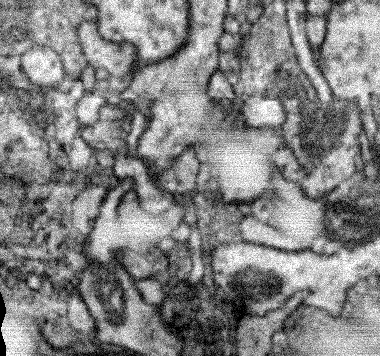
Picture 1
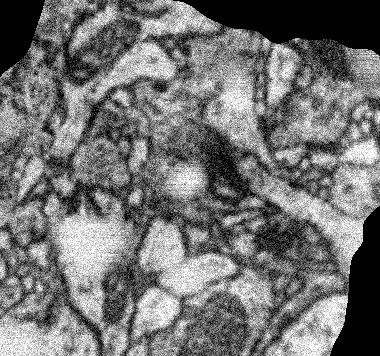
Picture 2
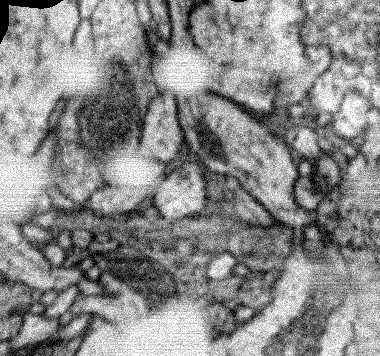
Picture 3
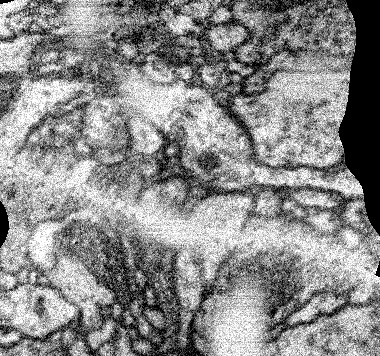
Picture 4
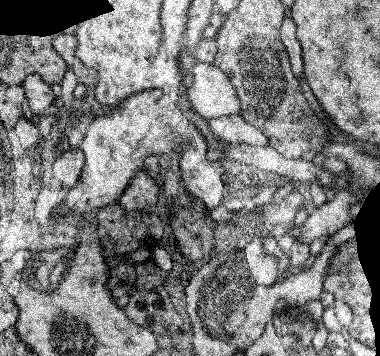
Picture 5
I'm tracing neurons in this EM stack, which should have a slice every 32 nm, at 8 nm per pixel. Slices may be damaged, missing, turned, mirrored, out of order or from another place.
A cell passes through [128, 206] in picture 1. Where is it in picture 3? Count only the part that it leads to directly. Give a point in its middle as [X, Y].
[269, 250]

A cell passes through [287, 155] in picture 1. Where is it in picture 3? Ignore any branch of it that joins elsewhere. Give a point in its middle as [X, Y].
[122, 200]

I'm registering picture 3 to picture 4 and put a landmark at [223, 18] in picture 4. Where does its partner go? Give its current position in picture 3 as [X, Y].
[368, 119]

